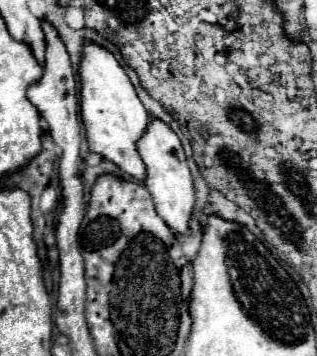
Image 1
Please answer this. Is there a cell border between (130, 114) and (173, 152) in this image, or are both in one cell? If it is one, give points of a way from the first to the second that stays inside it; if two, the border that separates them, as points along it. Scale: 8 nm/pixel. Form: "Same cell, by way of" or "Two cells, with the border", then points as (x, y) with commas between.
Two cells, with the border (143, 181), (146, 177), (146, 167), (137, 151), (136, 144), (141, 135), (144, 135), (150, 118)

